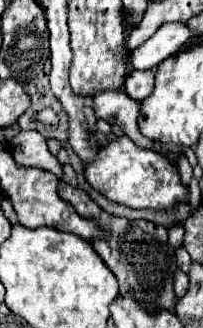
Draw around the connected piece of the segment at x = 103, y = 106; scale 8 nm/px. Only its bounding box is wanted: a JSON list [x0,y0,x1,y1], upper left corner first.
[94,91,154,149]

